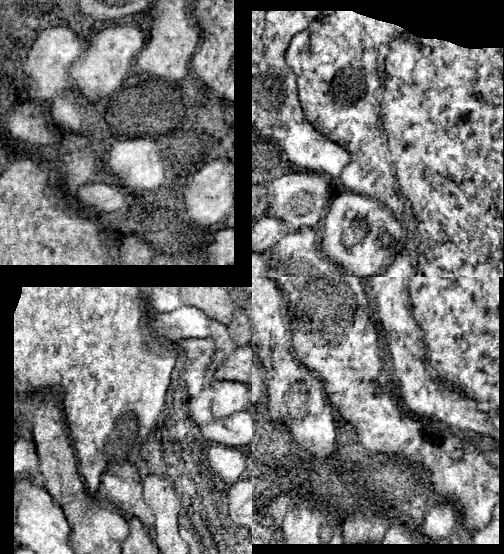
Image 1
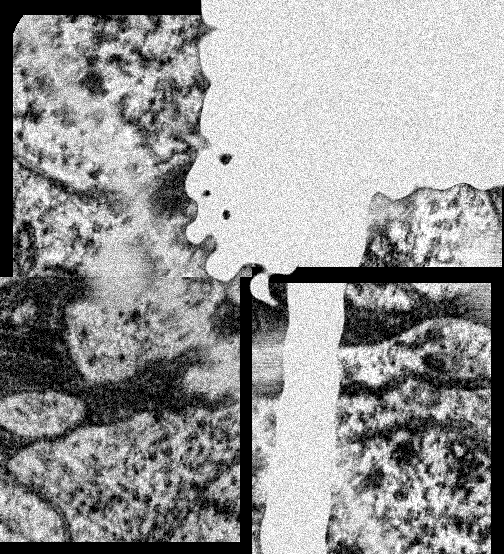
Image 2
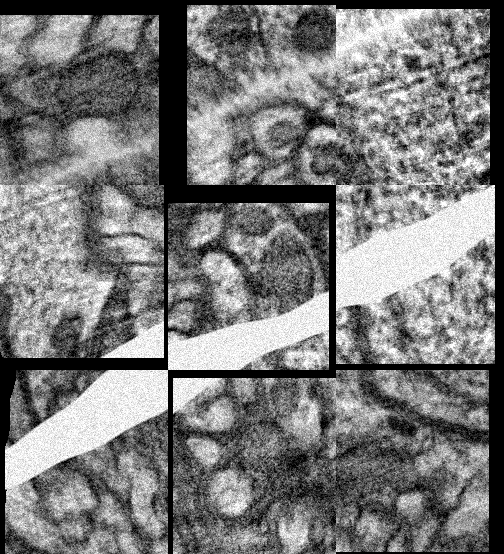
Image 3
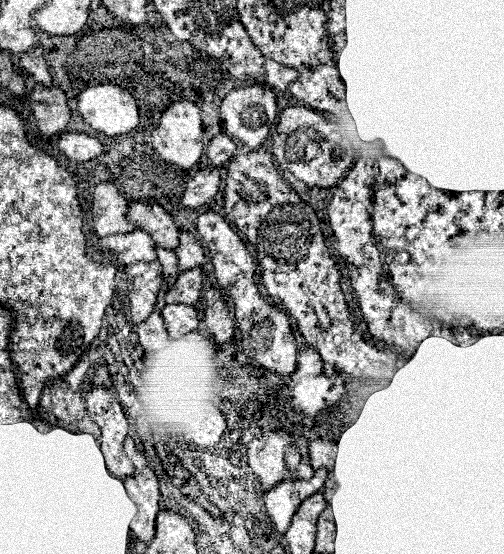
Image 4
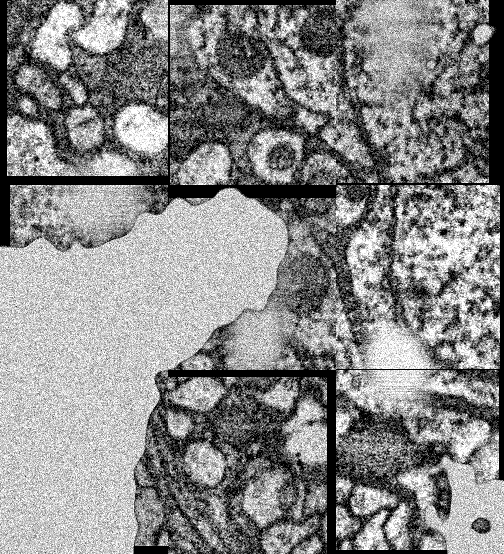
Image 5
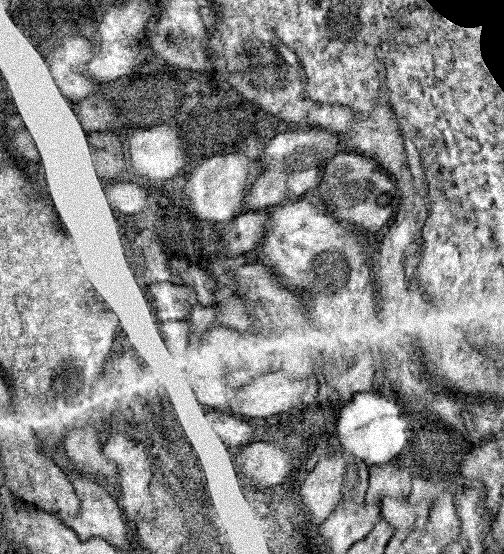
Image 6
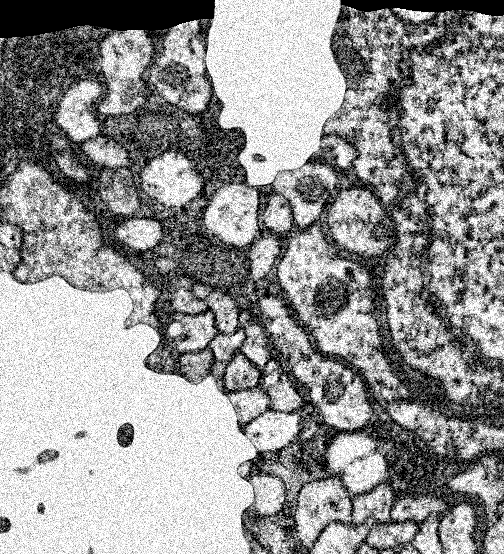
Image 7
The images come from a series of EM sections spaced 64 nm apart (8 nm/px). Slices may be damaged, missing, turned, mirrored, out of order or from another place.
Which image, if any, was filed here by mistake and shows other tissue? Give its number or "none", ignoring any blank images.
2

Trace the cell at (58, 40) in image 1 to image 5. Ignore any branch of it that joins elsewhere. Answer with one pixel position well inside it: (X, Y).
(52, 41)

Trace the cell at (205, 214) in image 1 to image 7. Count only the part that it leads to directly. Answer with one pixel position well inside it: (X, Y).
(234, 216)

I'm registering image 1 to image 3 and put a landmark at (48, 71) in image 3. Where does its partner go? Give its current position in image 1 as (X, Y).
(97, 93)

